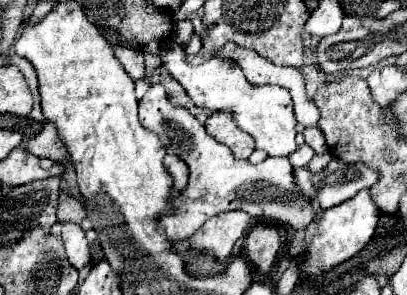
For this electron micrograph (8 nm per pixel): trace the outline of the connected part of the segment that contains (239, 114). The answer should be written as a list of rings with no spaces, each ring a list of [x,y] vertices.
[[[171,40],[161,44],[161,60],[169,74],[183,86],[183,90],[191,96],[191,100],[197,106],[207,108],[211,112],[231,110],[239,128],[243,128],[255,138],[255,146],[259,150],[265,150],[269,156],[287,156],[297,150],[297,120],[293,116],[291,94],[285,88],[253,86],[251,82],[247,82],[247,78],[235,62],[223,58],[213,58],[205,64],[193,66],[185,60],[183,48]]]

